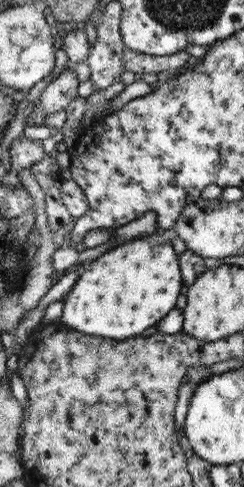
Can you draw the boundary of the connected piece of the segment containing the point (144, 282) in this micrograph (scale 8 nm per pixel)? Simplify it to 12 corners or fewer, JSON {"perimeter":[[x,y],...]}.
{"perimeter":[[175,231],[90,261],[61,324],[125,341],[175,308]]}

